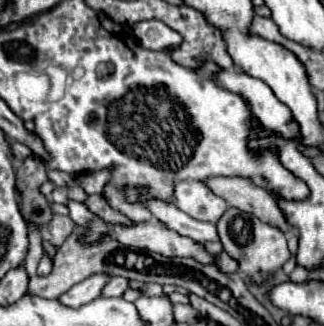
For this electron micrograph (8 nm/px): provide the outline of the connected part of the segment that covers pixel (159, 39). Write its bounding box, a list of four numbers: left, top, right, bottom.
[133,20,181,52]

